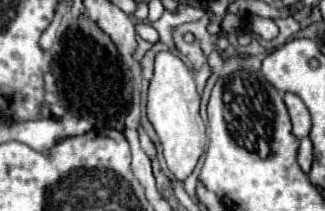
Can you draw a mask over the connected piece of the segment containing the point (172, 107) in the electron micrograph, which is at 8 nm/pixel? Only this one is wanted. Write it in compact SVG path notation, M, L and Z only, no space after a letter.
M159 52L155 58L155 74L147 94L147 118L159 136L165 164L177 180L185 180L195 170L199 158L207 150L205 122L201 120L199 108L201 98L195 88L193 74L187 70L177 54Z

